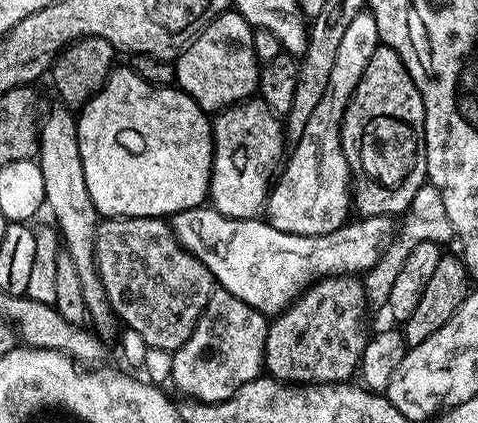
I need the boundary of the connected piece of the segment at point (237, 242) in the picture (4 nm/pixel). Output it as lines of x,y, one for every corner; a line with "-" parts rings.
211,207
184,209
180,213
173,213
170,217
170,226
183,249
190,251
190,255
197,257
208,268
213,282
219,288
242,299
242,303
254,307
259,313
275,315
287,309
313,281
337,275
364,275
379,261
386,242
393,236
394,221
388,215
367,216
361,221
349,220
333,233
313,237
275,230
264,219
227,217

